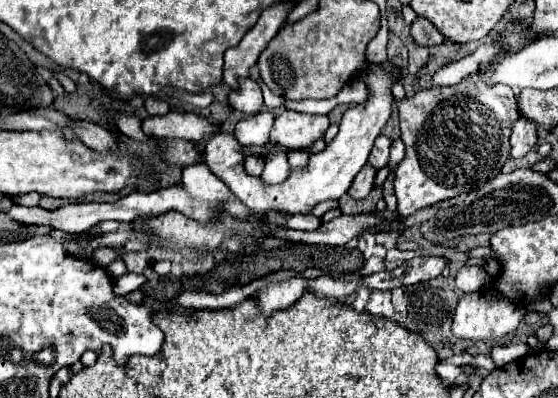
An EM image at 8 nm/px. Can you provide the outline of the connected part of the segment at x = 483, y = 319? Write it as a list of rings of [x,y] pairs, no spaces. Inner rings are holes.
[[[483,292],[463,294],[453,314],[453,334],[457,338],[497,338],[509,334],[523,320],[525,308],[491,298]]]

